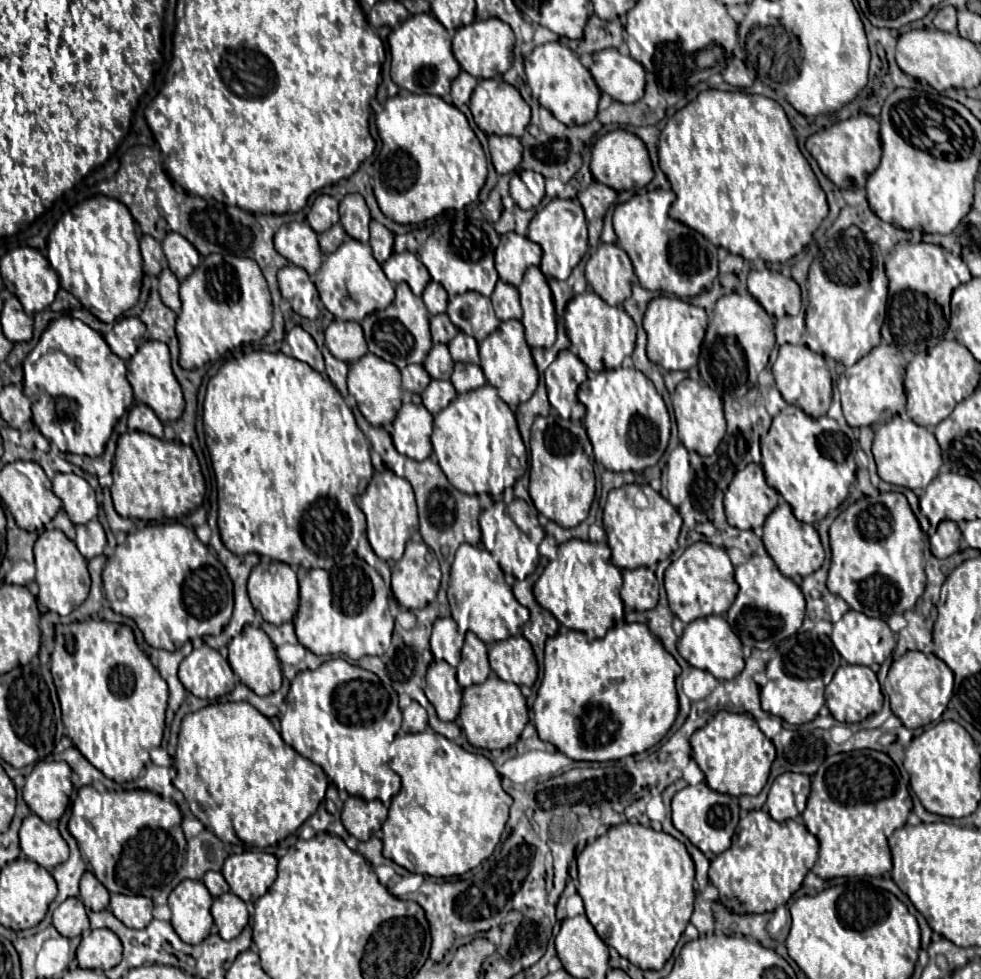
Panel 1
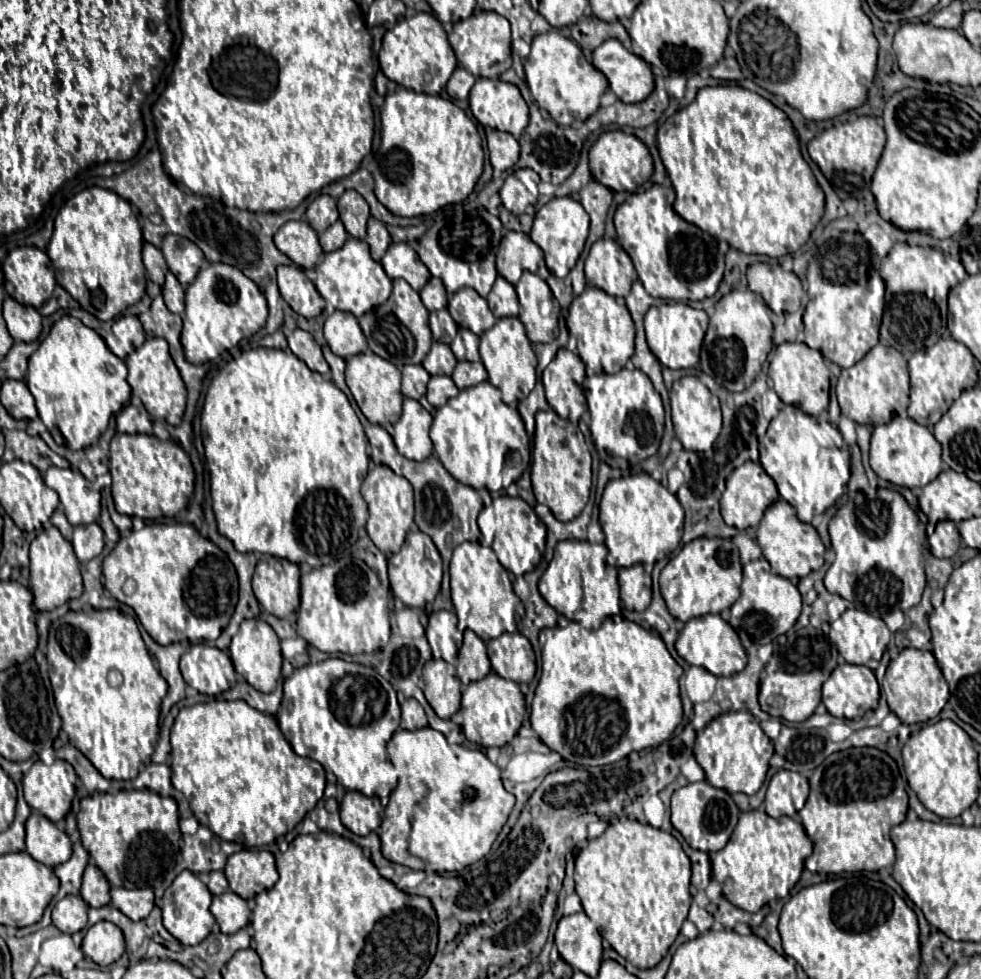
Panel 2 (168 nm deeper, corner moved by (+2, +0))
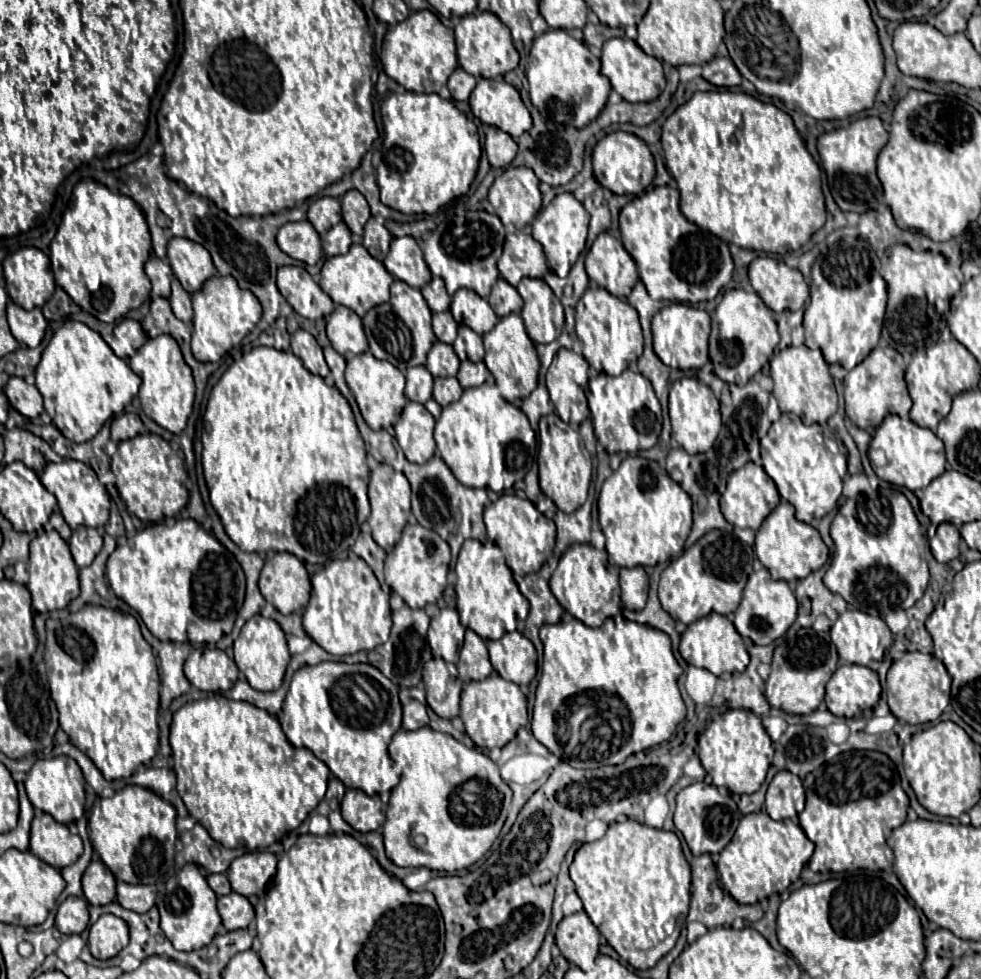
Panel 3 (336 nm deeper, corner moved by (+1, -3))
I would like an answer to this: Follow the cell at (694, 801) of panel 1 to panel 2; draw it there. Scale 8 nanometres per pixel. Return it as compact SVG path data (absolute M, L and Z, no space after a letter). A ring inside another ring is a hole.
M707 781L689 783L681 789L677 789L671 797L673 827L683 835L683 839L689 843L689 847L705 851L705 853L713 853L713 851L719 851L725 847L725 843L729 841L729 837L737 825L739 813L741 811L733 803L731 795L725 789L717 789L717 787L709 785Z

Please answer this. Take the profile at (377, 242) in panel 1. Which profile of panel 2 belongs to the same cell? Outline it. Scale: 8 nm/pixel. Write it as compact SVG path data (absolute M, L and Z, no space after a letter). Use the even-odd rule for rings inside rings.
M369 217L365 241L367 241L369 247L371 247L371 257L373 257L375 261L381 261L381 257L385 255L389 243L391 243L391 237L389 237L389 231L387 231L385 223L377 221L375 217Z

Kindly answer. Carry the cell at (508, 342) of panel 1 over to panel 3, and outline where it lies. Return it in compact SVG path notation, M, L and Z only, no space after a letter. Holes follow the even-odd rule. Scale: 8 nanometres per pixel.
M518 314L500 318L498 324L494 326L494 330L484 334L484 348L486 348L484 362L486 362L488 370L492 372L492 376L496 378L496 386L500 388L502 398L508 402L520 402L526 396L530 396L530 392L536 388L540 362L536 356L534 342L526 334L522 318Z

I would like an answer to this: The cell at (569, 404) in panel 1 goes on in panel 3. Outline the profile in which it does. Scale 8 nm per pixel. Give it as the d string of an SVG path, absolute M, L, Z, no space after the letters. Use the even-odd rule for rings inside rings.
M560 348L546 374L546 387L556 414L565 422L579 425L590 416L586 395L580 382L586 382L586 360L566 348Z

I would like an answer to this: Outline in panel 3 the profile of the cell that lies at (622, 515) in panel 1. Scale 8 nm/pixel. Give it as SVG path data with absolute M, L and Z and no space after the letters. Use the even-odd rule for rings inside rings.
M628 456L622 460L620 468L612 472L610 478L602 484L598 498L598 518L600 528L606 536L606 552L608 563L618 567L656 566L658 562L668 562L670 558L678 558L684 550L684 540L688 538L692 526L692 502L688 494L658 466L654 460Z

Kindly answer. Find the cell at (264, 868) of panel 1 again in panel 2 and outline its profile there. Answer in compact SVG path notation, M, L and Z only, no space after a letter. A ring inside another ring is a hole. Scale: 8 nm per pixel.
M243 849L233 853L227 859L223 873L229 881L229 887L243 899L251 899L257 893L273 887L279 877L275 857L265 849Z

